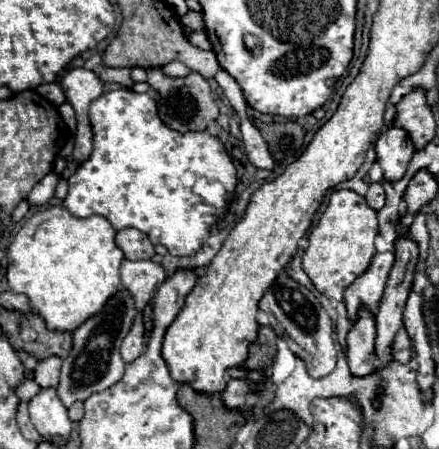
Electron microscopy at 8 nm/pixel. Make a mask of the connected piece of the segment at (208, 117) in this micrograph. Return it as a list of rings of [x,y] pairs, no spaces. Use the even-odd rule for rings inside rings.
[[[158,67],[148,71],[148,85],[160,95],[158,99],[158,115],[162,117],[164,125],[178,133],[188,131],[204,131],[212,121],[218,117],[218,107],[212,97],[210,83],[200,73],[190,73],[186,77],[168,77]]]

